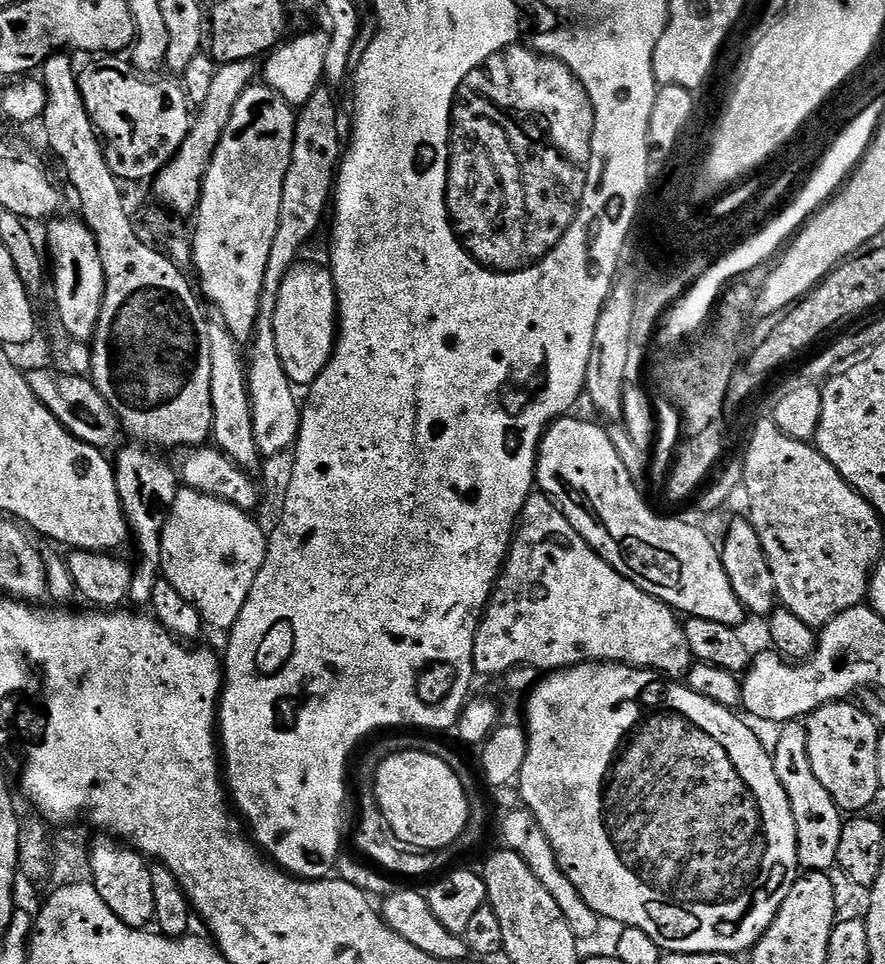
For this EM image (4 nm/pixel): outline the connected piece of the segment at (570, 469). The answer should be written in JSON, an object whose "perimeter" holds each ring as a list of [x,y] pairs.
{"perimeter":[[[563,416],[553,421],[540,441],[540,449],[537,452],[536,475],[537,483],[541,491],[548,493],[550,488],[588,488],[588,468],[628,468],[620,458],[612,440],[608,436],[607,429],[602,425],[596,425],[595,421],[582,419],[577,416]]]}

